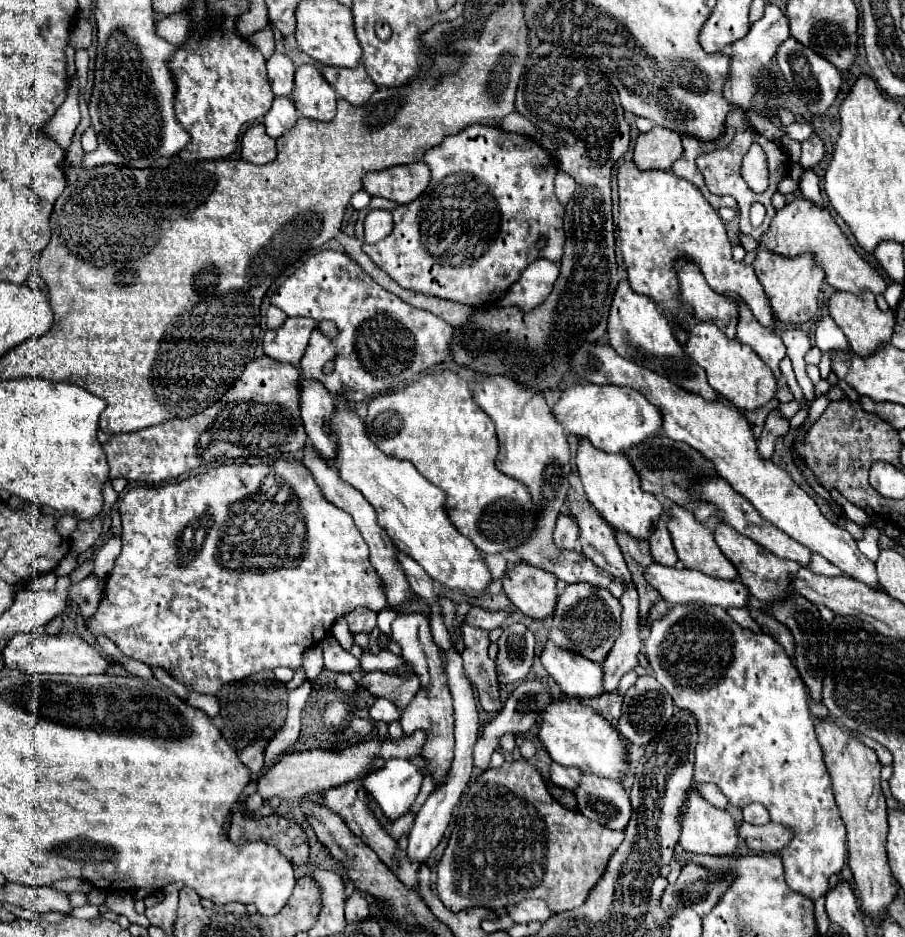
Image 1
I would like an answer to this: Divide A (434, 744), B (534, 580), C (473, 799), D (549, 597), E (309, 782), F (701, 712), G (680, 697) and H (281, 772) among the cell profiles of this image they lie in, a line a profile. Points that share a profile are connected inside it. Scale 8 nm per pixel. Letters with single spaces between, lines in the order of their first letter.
A
B D
C
E H
F G

